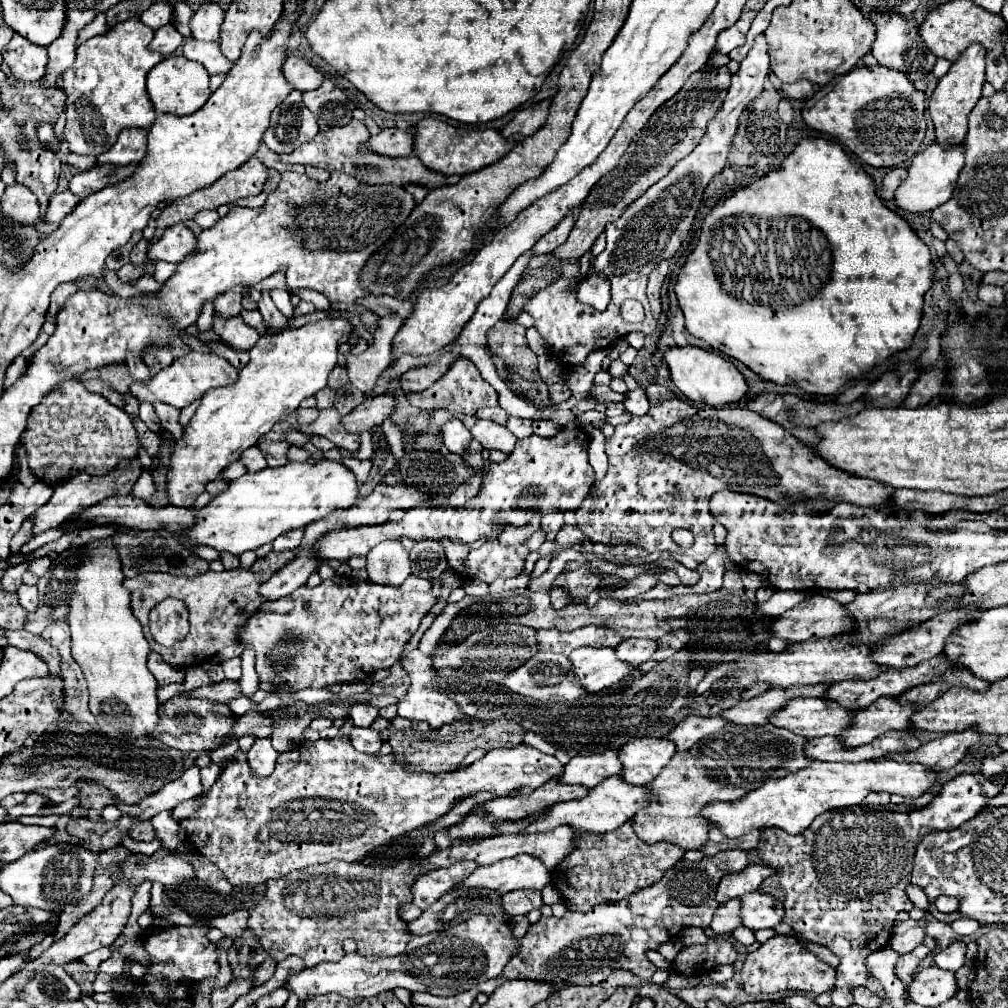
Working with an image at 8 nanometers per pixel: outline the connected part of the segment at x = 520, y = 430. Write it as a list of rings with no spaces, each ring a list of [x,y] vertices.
[[[513,418],[513,420],[507,420],[507,428],[517,436],[517,438],[523,438],[523,436],[531,436],[533,434],[533,420]]]

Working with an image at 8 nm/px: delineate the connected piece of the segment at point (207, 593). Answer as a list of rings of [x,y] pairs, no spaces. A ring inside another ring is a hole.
[[[295,548],[289,552],[271,552],[265,558],[259,558],[247,570],[243,570],[243,568],[223,570],[223,572],[207,570],[207,572],[191,576],[191,578],[189,576],[171,576],[171,574],[163,574],[163,572],[149,572],[149,574],[139,574],[131,580],[125,580],[123,584],[131,592],[131,610],[133,610],[135,618],[143,624],[143,632],[145,632],[145,638],[147,638],[151,650],[159,652],[163,656],[163,660],[175,668],[189,668],[189,666],[203,664],[205,660],[215,656],[215,652],[219,652],[221,648],[239,642],[239,634],[245,628],[249,616],[253,616],[259,610],[259,606],[265,602],[265,598],[259,594],[259,586],[263,582],[267,582],[275,570],[279,570],[283,564],[293,560],[299,554],[299,550],[301,548]],[[165,598],[177,598],[177,600],[185,602],[185,606],[191,614],[189,636],[176,642],[175,646],[171,646],[171,648],[165,648],[165,646],[159,646],[157,642],[153,642],[149,628],[147,628],[147,622],[149,622],[147,616],[149,616],[151,608],[155,604],[163,602]]]

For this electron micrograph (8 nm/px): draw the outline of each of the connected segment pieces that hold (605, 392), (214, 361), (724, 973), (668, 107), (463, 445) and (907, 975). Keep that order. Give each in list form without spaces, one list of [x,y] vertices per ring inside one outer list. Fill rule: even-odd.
[[[593,386],[591,396],[599,402],[622,402],[626,395],[613,392],[609,386]]]
[[[187,352],[185,356],[173,360],[171,366],[163,368],[157,376],[153,376],[147,384],[131,384],[129,386],[129,392],[133,396],[139,398],[139,402],[155,402],[155,400],[161,400],[165,404],[171,404],[175,408],[185,408],[189,406],[193,400],[201,398],[207,390],[211,388],[219,388],[219,386],[229,386],[233,382],[239,380],[239,370],[229,364],[225,358],[217,356],[217,354],[203,354],[203,352]]]
[[[727,964],[727,966],[721,966],[721,968],[713,968],[713,972],[709,976],[715,982],[725,982],[725,980],[729,980],[729,978],[735,976],[735,966]]]
[[[727,66],[699,70],[685,82],[685,86],[671,100],[667,100],[663,106],[659,106],[653,112],[653,116],[649,118],[645,128],[633,136],[633,140],[631,140],[629,148],[625,150],[625,154],[621,156],[619,164],[607,176],[603,176],[599,180],[599,186],[593,188],[593,192],[589,192],[569,238],[553,252],[553,256],[561,258],[561,260],[579,260],[583,256],[583,252],[593,246],[595,238],[603,232],[605,224],[617,220],[621,216],[621,212],[637,196],[641,196],[641,192],[645,192],[645,188],[649,188],[649,184],[655,184],[657,180],[667,176],[667,172],[681,158],[689,156],[695,150],[695,146],[701,142],[701,138],[707,130],[707,124],[711,122],[711,118],[717,114],[717,110],[723,104],[723,98],[731,84],[731,76],[733,74],[729,72]]]
[[[453,418],[441,426],[441,436],[443,436],[443,444],[449,448],[449,452],[459,454],[459,456],[467,454],[469,444],[473,440],[471,432],[457,418]]]
[[[925,938],[925,942],[923,942],[921,946],[917,946],[913,952],[903,954],[903,956],[899,958],[895,972],[899,974],[899,980],[901,980],[907,988],[909,988],[909,984],[911,984],[911,980],[913,980],[913,974],[915,974],[917,966],[921,964],[921,960],[925,960],[925,956],[927,956],[929,952],[933,952],[935,946],[937,946],[937,940],[935,940],[935,938]]]

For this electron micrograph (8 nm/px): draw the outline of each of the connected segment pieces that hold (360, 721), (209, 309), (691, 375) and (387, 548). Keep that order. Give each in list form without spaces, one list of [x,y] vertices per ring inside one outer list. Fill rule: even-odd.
[[[355,704],[355,706],[351,706],[349,716],[353,718],[355,726],[369,728],[375,722],[375,718],[379,716],[379,710],[373,706],[367,706],[367,704]]]
[[[205,304],[205,308],[203,308],[203,312],[201,312],[201,316],[197,318],[197,328],[199,328],[199,332],[209,332],[211,328],[213,328],[213,306],[211,304]]]
[[[675,346],[665,352],[665,362],[671,370],[671,380],[691,402],[709,408],[725,408],[729,404],[741,402],[747,396],[749,386],[745,376],[733,366],[733,362],[729,362],[719,354],[701,350],[697,346],[683,346],[683,348]]]
[[[401,542],[377,544],[377,548],[371,548],[367,554],[367,574],[371,582],[393,588],[401,586],[411,574],[409,552],[401,546]]]

